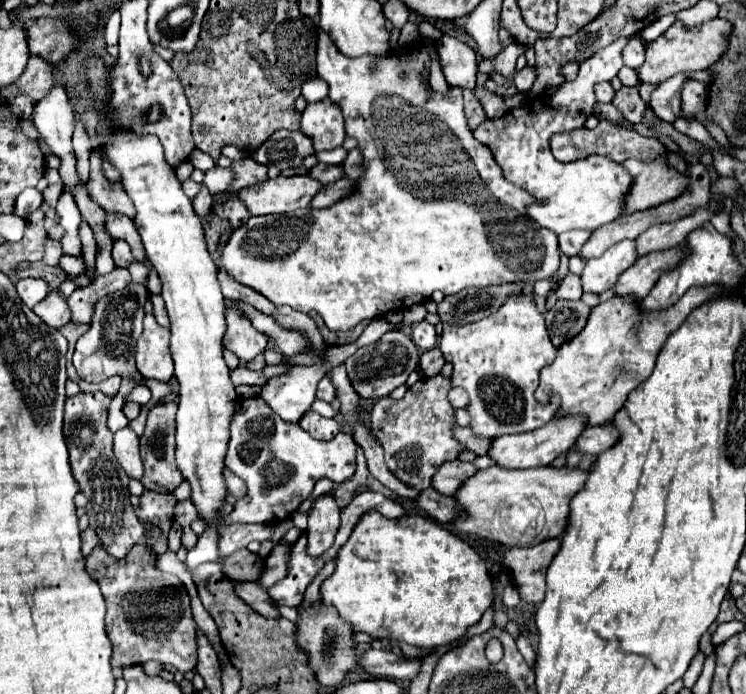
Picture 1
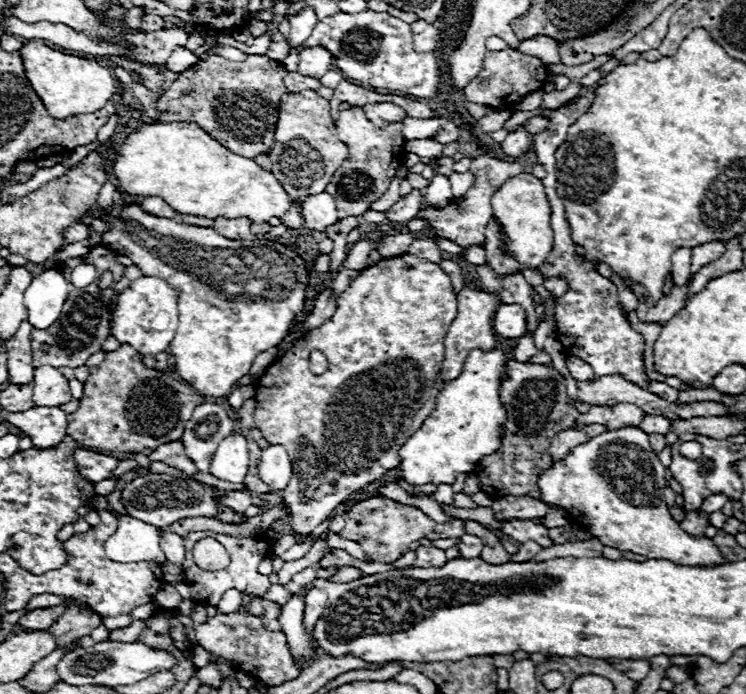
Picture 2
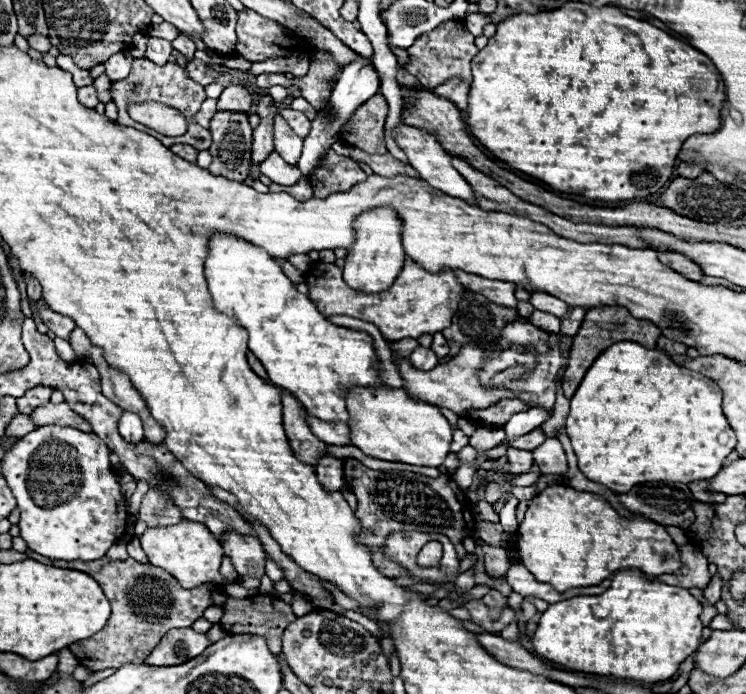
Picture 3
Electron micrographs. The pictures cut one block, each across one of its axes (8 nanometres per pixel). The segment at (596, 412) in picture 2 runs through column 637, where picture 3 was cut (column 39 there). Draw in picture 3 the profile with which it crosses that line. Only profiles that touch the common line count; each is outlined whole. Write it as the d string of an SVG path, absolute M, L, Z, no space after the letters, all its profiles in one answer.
M66 402L62 404L46 404L46 406L38 406L32 414L30 414L30 420L36 424L36 426L42 426L42 424L58 424L58 426L72 426L72 428L78 428L82 432L92 432L90 424L78 416L74 410L68 408Z

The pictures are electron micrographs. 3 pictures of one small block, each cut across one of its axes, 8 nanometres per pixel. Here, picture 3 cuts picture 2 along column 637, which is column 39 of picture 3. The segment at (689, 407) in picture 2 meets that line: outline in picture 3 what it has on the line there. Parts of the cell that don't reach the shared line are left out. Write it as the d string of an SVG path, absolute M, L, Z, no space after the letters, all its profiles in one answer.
M46 386L30 388L22 398L16 398L18 412L20 412L20 414L30 414L36 406L46 404L46 402L50 400L50 394L52 394L52 388L46 388Z

